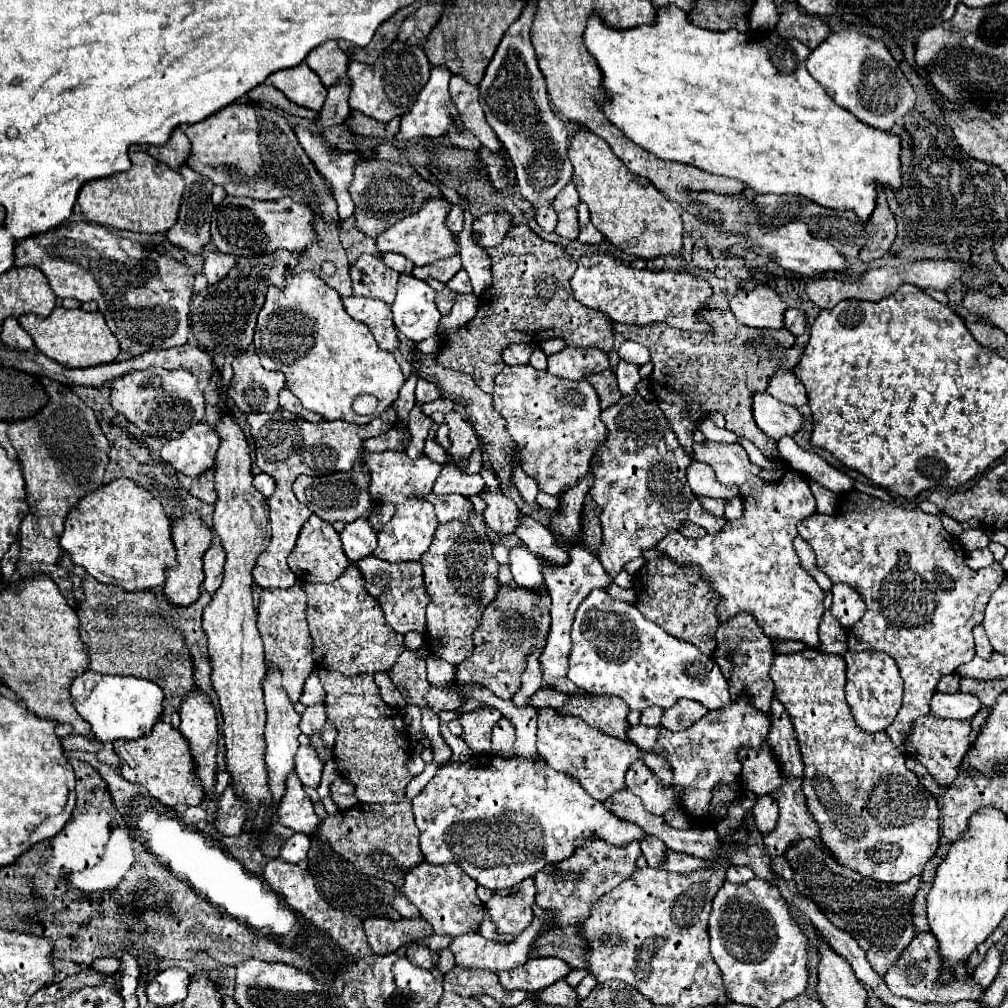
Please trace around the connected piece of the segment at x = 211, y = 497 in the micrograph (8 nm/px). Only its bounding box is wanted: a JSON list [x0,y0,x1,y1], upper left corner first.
[177,470,217,504]

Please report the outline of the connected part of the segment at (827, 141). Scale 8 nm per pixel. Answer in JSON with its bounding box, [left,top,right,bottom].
[583,6,901,220]

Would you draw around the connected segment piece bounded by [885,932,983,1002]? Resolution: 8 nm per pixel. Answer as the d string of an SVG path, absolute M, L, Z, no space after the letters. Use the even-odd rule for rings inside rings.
M919 932L911 944L901 952L895 964L887 970L885 982L893 994L917 1000L917 1002L955 1002L955 1000L979 1000L983 990L969 982L951 982L951 986L935 986L935 978L939 976L939 954L935 946L935 936L931 932Z

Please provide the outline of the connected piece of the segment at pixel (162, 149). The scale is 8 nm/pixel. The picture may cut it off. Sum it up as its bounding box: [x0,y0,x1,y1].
[147,128,191,170]

